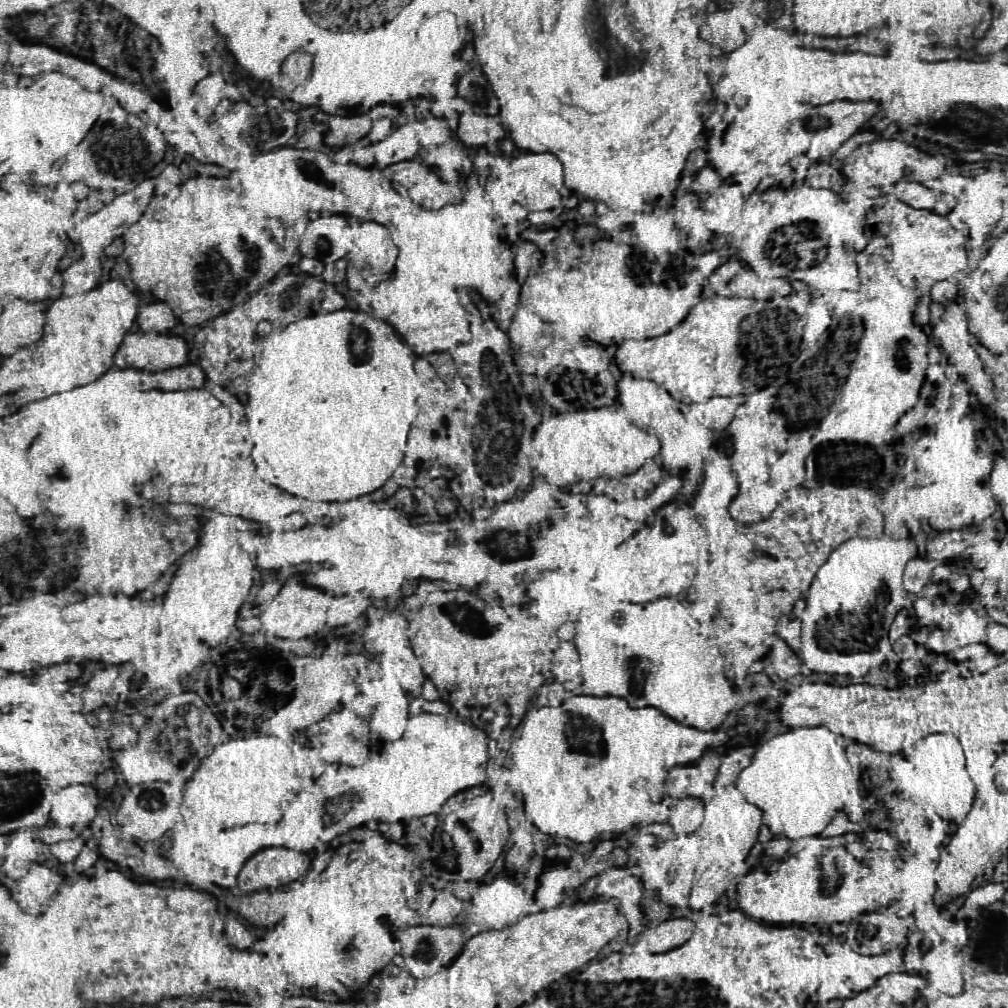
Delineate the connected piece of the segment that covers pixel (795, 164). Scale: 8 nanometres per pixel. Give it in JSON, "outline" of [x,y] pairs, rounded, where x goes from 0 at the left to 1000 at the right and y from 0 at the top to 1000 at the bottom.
{"outline":[[[791,154],[791,158],[785,158],[783,160],[783,164],[795,174],[795,176],[799,176],[799,172],[801,172],[801,168],[807,164],[809,160],[807,158],[803,158],[801,154]]]}

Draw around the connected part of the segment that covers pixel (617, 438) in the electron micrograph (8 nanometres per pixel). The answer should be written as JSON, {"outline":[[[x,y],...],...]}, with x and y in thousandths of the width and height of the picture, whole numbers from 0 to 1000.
{"outline":[[[616,404],[570,406],[547,412],[533,424],[527,447],[531,467],[553,483],[564,483],[578,475],[624,471],[652,453],[652,432],[628,420]]]}

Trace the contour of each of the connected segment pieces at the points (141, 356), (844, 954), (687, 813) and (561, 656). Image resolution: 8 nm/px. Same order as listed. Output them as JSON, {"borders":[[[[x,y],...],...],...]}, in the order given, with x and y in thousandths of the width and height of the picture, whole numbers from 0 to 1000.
{"borders":[[[[126,330],[114,350],[116,364],[134,364],[142,368],[160,368],[184,360],[184,340],[168,330]]],[[[822,936],[822,938],[818,938],[818,943],[820,943],[822,951],[824,951],[826,965],[820,969],[818,981],[814,981],[811,985],[813,993],[824,993],[824,991],[836,993],[836,991],[842,991],[848,985],[862,981],[872,969],[876,969],[880,965],[886,965],[890,961],[896,961],[896,943],[892,943],[892,941],[886,941],[880,947],[854,947],[850,943],[844,943],[842,938],[838,938],[838,936]]],[[[680,791],[672,793],[670,799],[666,801],[666,811],[664,818],[672,828],[684,828],[689,826],[697,818],[697,795],[689,791]]],[[[561,636],[559,642],[551,648],[549,654],[549,672],[551,676],[576,676],[576,650],[566,636]]]]}

